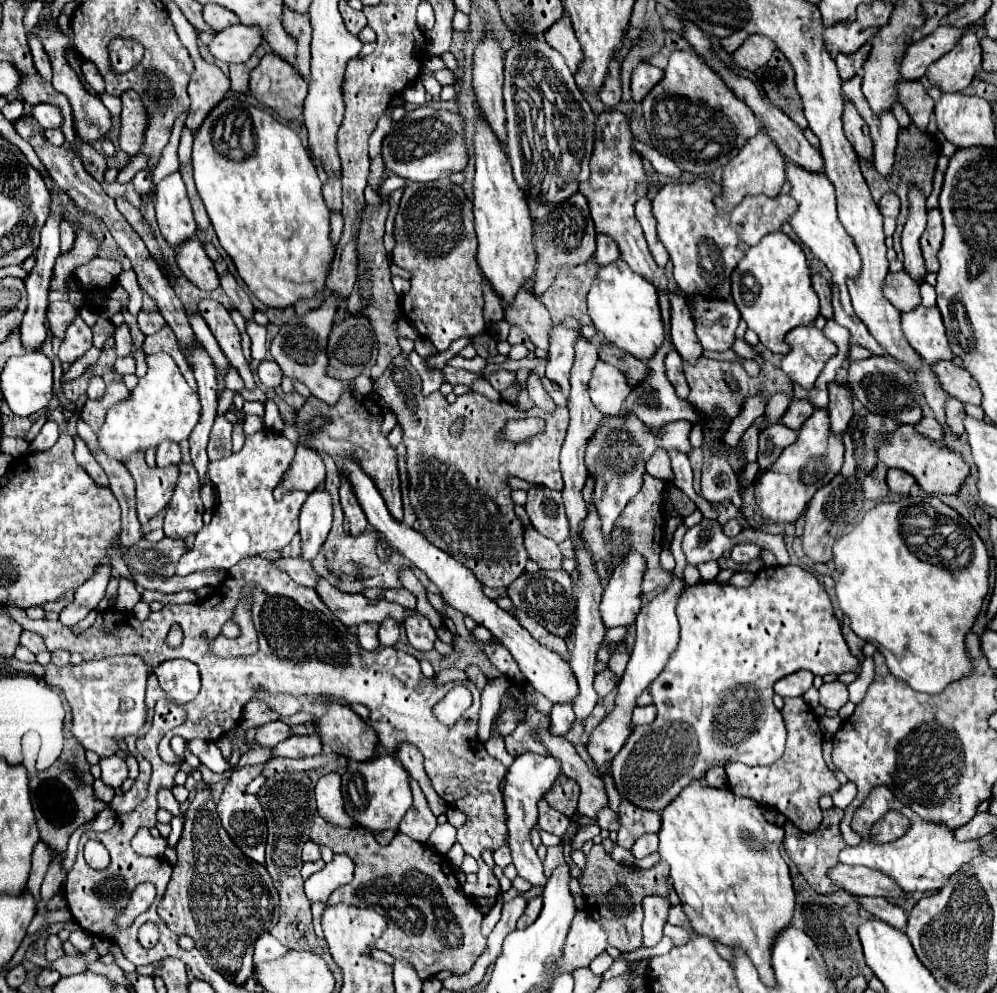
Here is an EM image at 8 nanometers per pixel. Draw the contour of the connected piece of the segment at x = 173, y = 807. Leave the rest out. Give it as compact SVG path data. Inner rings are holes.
M163 789L163 791L159 791L159 807L167 809L167 811L169 811L171 815L175 815L175 817L183 817L179 803L177 803L177 799L173 797L173 793L171 793L169 789Z

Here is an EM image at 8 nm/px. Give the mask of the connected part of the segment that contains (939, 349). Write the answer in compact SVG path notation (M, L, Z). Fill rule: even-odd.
M919 305L917 309L903 313L901 331L925 363L931 365L941 359L953 359L937 307Z

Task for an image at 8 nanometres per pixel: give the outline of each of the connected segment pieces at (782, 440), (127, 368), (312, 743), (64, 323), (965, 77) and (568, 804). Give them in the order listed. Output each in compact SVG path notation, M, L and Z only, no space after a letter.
M777 423L777 425L761 431L761 435L759 435L759 457L757 457L761 471L771 467L771 463L775 463L775 459L781 455L781 451L785 447L789 447L795 439L797 439L797 431L785 427L783 423Z
M119 357L115 361L115 371L119 375L125 375L125 373L135 373L135 359L133 357Z
M305 735L305 737L289 737L283 743L269 747L271 757L307 757L321 753L321 739L319 735Z
M59 301L53 303L53 309L49 309L49 323L51 323L51 331L55 337L63 337L67 327L71 325L71 321L75 319L75 315L79 313L79 309L67 301Z
M965 31L959 43L935 61L927 71L927 81L935 83L941 91L963 91L981 67L981 45L977 31Z
M559 775L551 787L549 793L545 793L545 801L549 807L557 809L559 813L571 817L577 811L577 799L579 799L579 785L567 775Z

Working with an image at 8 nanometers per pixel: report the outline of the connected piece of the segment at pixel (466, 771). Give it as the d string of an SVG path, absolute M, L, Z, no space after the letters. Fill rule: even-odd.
M253 555L253 557L247 557L243 559L239 565L231 567L229 569L229 577L213 591L211 597L207 599L201 599L199 603L195 605L165 605L161 611L157 613L151 613L147 621L137 621L133 617L133 613L125 613L125 611L117 611L117 609L107 609L103 613L97 615L97 621L91 629L83 631L81 635L73 635L69 627L63 627L59 621L47 621L47 619L29 619L27 613L19 607L7 607L11 619L15 623L19 623L23 629L29 629L29 631L35 631L37 635L41 635L45 639L45 645L49 651L55 651L55 649L67 649L71 653L81 653L83 659L105 659L105 657L113 657L113 655L139 655L143 657L143 661L147 663L147 667L157 667L161 665L163 661L167 659L189 659L193 663L197 663L199 667L199 673L201 673L201 691L199 691L199 697L191 703L185 703L183 705L184 710L187 713L187 719L179 727L171 729L169 733L165 733L165 737L161 739L161 749L159 749L159 755L167 761L169 764L181 764L182 762L169 762L169 759L173 758L173 752L169 744L169 739L173 735L183 735L185 739L207 739L207 741L215 741L219 739L221 735L225 735L229 729L233 729L233 725L239 721L241 713L243 713L243 705L251 699L251 691L255 687L265 687L267 691L271 693L289 693L289 695L295 695L295 697L301 697L301 695L307 695L311 699L317 699L321 695L325 697L333 697L333 699L339 699L339 701L347 701L347 703L361 703L369 709L371 713L371 727L375 729L381 745L393 755L393 751L397 749L397 745L401 741L409 741L413 745L419 747L419 751L423 753L425 757L425 771L433 783L433 789L453 807L465 811L469 815L469 821L457 829L457 841L463 845L465 853L471 855L477 863L479 863L479 871L477 871L477 883L465 883L463 885L463 891L467 895L471 895L471 899L481 899L481 897L487 897L487 895L495 895L497 889L499 889L499 881L497 877L493 875L491 867L481 859L481 851L483 849L489 849L489 851L495 851L501 847L503 843L503 837L507 833L507 825L505 825L505 807L503 807L503 797L501 797L501 791L499 791L499 781L503 779L505 775L505 767L493 759L483 743L477 739L477 713L479 713L479 691L477 687L471 683L471 681L463 681L463 685L471 691L473 695L473 705L465 711L463 719L453 727L453 729L445 729L441 723L437 723L437 719L433 717L431 709L437 701L441 701L445 697L445 693L449 689L455 687L455 681L451 683L445 683L445 685L437 685L435 679L425 679L423 673L421 673L421 667L419 667L419 661L413 657L413 655L407 655L405 651L401 649L395 649L395 647L377 647L375 651L363 651L357 643L355 637L341 637L341 629L345 629L345 625L335 617L335 613L319 599L319 595L313 591L313 589L307 589L307 587L301 587L297 585L289 575L287 571L283 571L281 567L277 567L271 559L267 557L259 557L259 555ZM247 585L253 585L253 613L261 613L261 625L259 625L259 633L257 633L257 639L259 639L259 649L255 655L249 655L249 657L235 657L235 659L211 659L211 655L207 655L207 643L211 641L213 637L213 627L215 629L221 629L221 611L229 609L229 605L235 605L239 599L241 599L241 593ZM173 623L179 623L181 629L183 629L183 643L181 647L177 649L171 649L167 647L165 643L165 635L169 631L169 627ZM237 687L241 689L241 705L239 709L233 707L237 703L235 697L237 697Z

